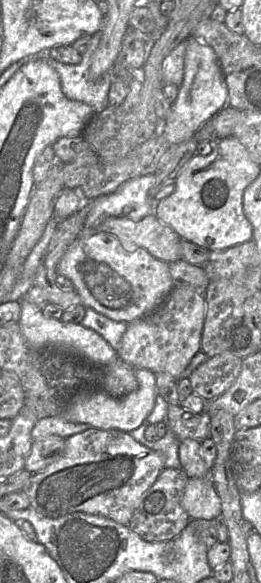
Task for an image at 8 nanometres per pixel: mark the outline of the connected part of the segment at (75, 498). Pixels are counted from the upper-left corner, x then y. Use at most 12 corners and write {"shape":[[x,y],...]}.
{"shape":[[91,427],[32,474],[29,508],[128,525],[164,456]]}

